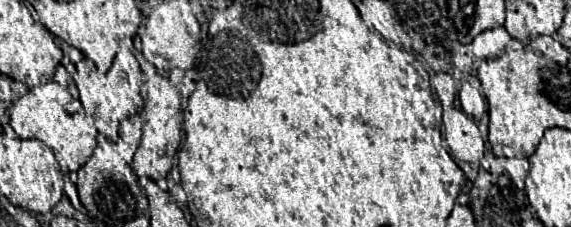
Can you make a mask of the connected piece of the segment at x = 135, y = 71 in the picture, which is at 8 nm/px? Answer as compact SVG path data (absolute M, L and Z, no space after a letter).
M117 50L111 66L107 66L105 72L95 72L95 70L89 72L89 60L83 58L81 62L75 64L75 72L71 76L79 90L79 102L83 110L87 110L87 114L91 114L91 118L95 120L97 130L103 136L117 140L119 122L129 116L135 116L143 108L143 102L139 96L139 66L133 54L129 50Z

